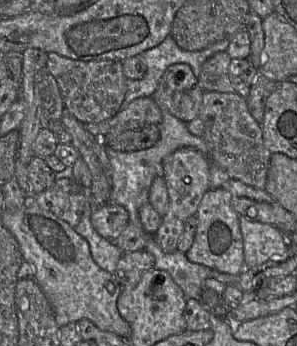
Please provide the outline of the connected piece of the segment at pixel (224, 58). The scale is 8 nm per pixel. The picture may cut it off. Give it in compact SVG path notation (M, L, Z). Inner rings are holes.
M221 51L204 62L198 77L200 86L204 91L235 92L233 84L229 79L231 60L232 58L227 51Z

